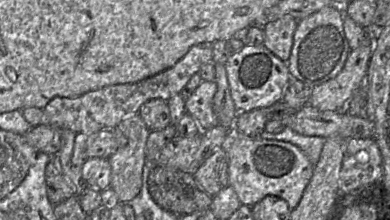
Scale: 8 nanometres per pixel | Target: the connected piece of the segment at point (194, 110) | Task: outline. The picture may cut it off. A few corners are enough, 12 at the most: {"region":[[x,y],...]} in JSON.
{"region":[[203,81],[185,100],[202,131],[219,125],[213,110],[217,84]]}

